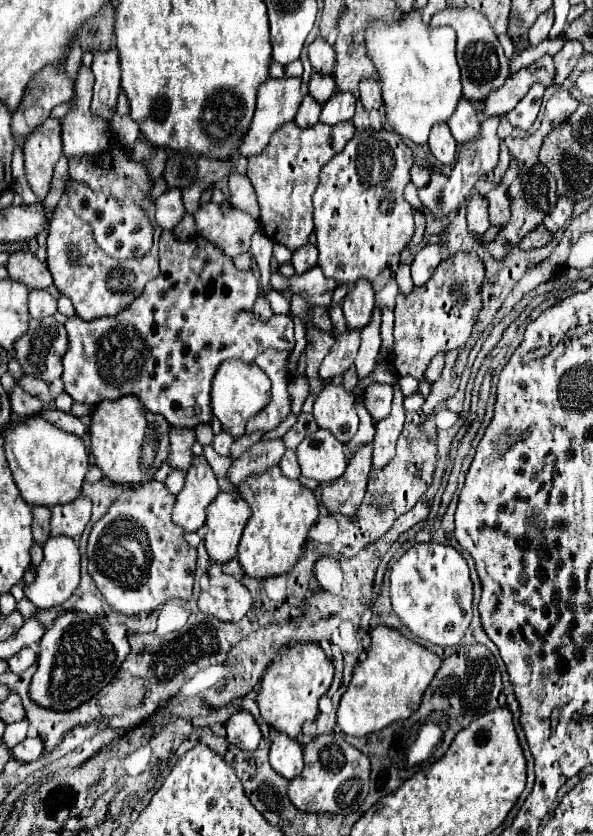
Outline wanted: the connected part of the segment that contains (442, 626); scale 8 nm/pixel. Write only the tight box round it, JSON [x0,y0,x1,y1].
[391,544,473,646]

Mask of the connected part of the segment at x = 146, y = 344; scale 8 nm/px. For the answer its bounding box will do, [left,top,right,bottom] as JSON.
[63,232,295,428]

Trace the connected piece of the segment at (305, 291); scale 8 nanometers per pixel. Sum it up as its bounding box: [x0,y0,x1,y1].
[271,268,337,306]

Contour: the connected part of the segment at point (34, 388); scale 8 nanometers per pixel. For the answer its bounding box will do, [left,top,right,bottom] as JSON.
[17,376,53,404]

